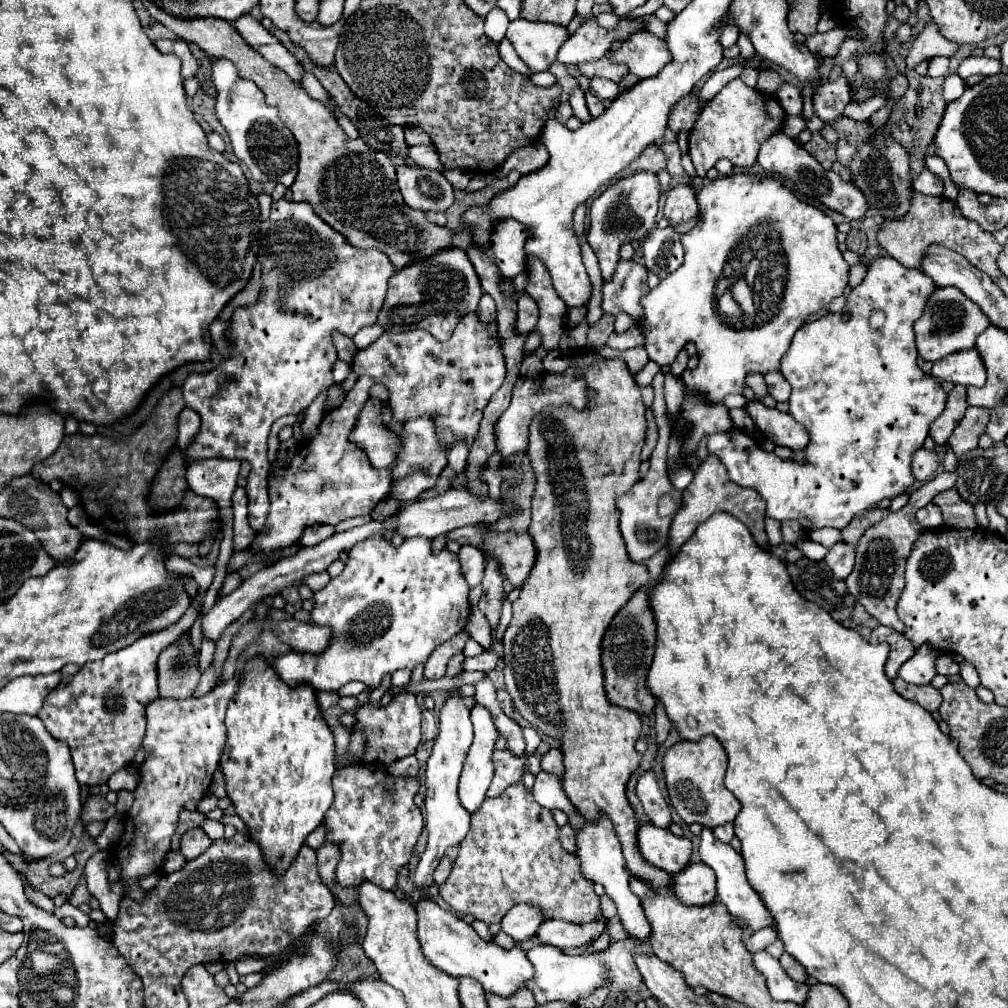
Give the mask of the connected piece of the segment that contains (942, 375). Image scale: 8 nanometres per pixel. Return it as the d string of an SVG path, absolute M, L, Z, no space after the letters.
M964 350L950 354L932 366L932 376L938 380L946 380L962 386L984 386L986 370L976 350Z

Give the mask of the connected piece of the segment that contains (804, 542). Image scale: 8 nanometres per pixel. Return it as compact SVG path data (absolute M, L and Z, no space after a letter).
M800 538L794 546L800 548L802 554L804 554L806 558L810 558L810 560L822 560L822 558L826 556L826 552L828 552L826 546L818 544L818 542L812 542L812 540L808 540L808 538Z

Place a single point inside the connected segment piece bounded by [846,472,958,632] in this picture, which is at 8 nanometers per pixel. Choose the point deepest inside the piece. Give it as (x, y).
(877, 581)

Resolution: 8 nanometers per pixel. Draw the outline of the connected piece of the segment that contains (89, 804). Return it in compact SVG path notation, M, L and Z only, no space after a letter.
M88 796L88 800L84 802L84 806L82 806L82 814L80 814L80 820L84 822L84 824L90 824L90 822L94 822L94 820L108 820L108 818L112 818L116 814L116 810L112 810L112 806L110 804L106 804L106 800L104 798L100 798L100 796Z

